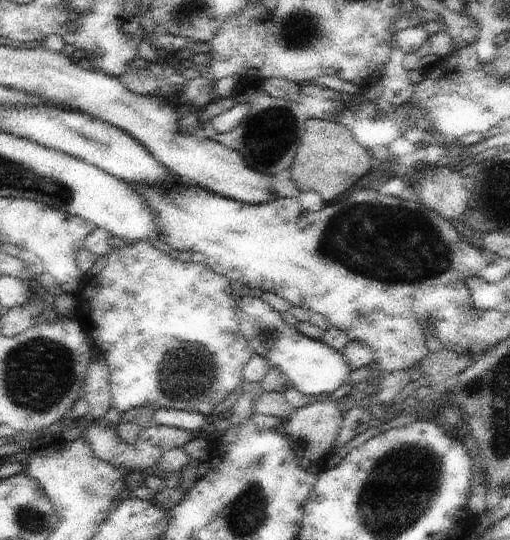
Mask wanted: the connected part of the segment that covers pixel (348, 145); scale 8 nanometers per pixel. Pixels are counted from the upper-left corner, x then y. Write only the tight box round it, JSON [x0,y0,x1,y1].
[290,118,373,203]

